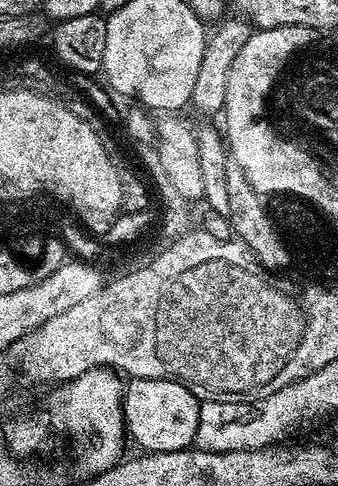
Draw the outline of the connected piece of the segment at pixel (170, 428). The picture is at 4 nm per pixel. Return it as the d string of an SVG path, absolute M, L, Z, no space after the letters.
M129 378L124 387L124 426L143 452L184 451L195 444L200 405L201 400L178 381Z

